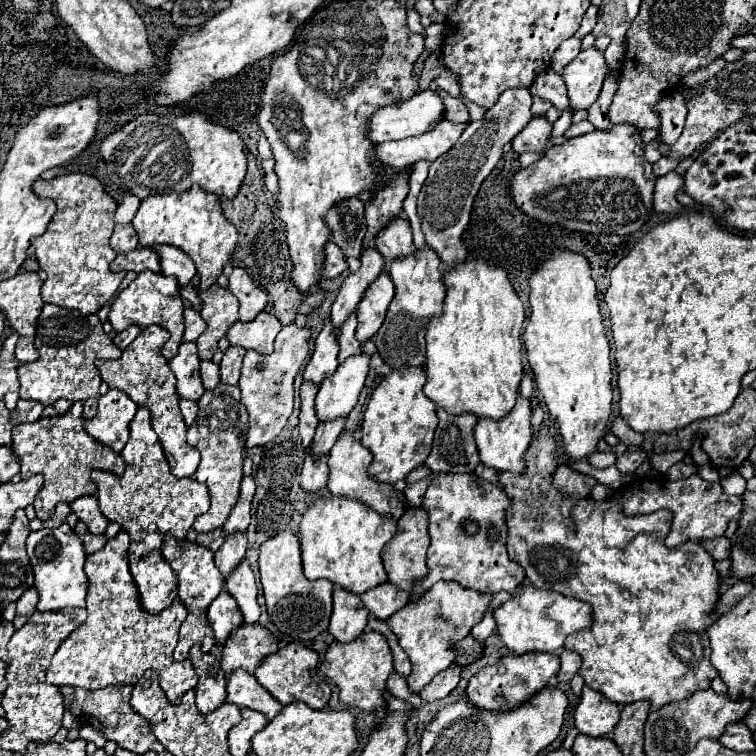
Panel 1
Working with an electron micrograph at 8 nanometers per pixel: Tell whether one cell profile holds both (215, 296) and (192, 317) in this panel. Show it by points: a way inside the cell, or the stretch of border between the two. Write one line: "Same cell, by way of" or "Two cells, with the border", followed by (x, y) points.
Two cells, with the border (196, 342), (207, 327), (207, 323), (202, 319), (200, 312)

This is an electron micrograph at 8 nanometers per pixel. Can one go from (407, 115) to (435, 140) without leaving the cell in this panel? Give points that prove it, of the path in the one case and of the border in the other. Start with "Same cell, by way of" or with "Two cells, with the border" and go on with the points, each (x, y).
Two cells, with the border (375, 144), (423, 135), (429, 132), (441, 120)

